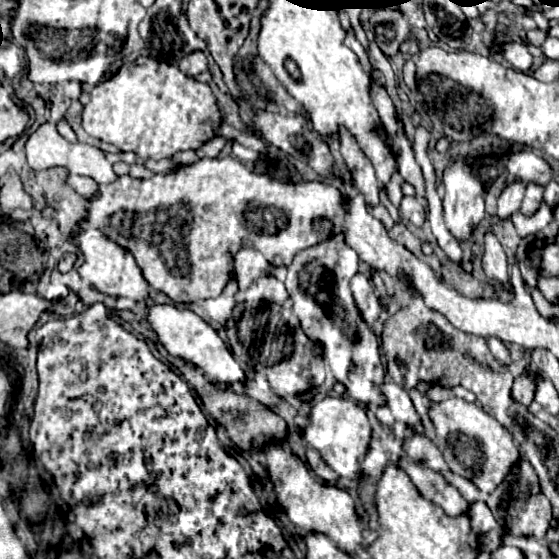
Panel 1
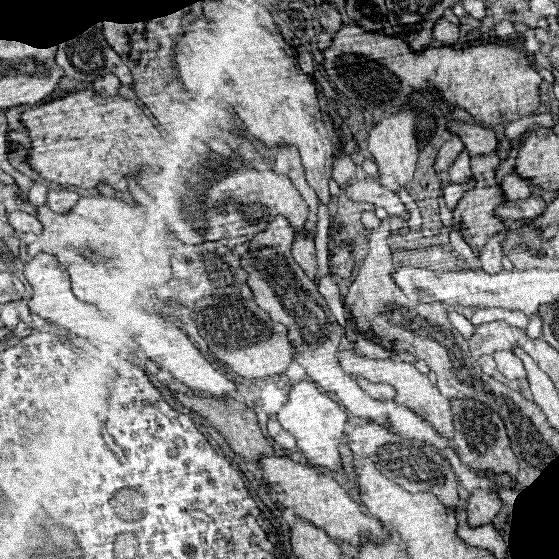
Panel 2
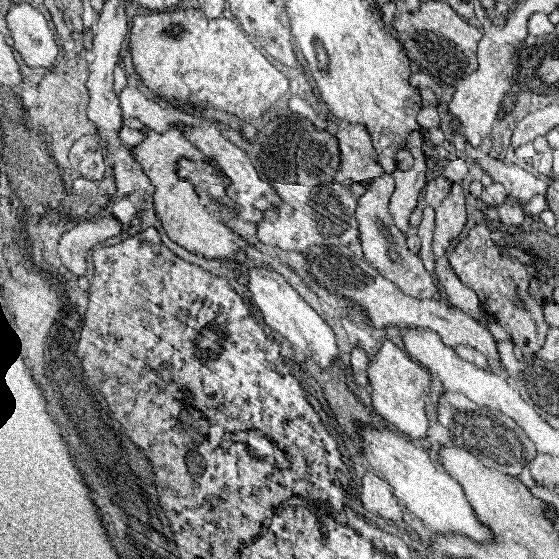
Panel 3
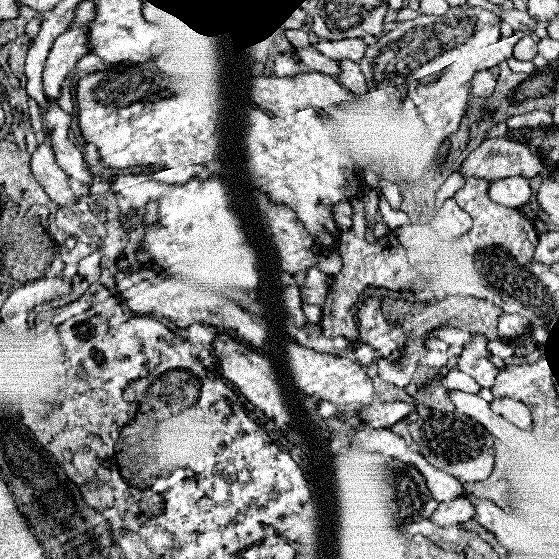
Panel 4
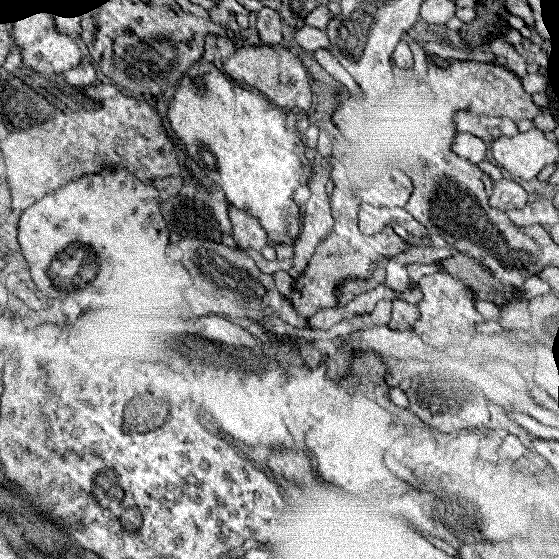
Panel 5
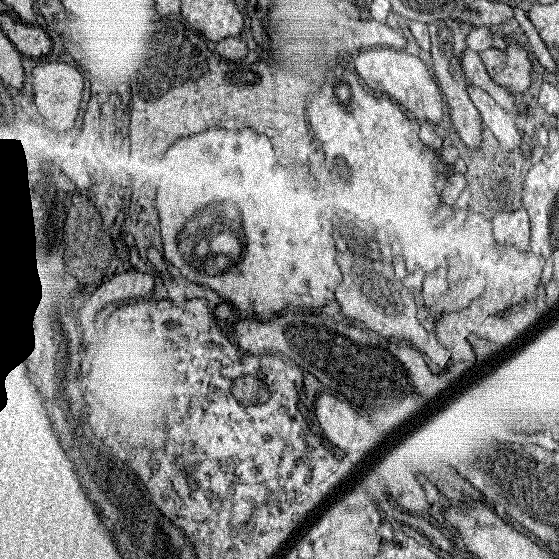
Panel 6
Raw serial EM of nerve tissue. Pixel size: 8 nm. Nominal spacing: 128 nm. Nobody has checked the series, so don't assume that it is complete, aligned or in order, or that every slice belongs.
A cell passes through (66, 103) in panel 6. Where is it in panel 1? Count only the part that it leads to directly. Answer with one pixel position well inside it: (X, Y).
(0, 118)

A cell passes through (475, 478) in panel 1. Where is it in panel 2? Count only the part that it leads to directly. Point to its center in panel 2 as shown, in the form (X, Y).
(414, 390)

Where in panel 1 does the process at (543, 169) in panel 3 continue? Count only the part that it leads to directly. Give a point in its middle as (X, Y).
(184, 228)

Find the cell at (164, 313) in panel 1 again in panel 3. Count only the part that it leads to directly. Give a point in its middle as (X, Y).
(287, 314)

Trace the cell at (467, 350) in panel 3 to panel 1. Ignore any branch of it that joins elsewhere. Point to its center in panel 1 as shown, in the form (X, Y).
(399, 403)

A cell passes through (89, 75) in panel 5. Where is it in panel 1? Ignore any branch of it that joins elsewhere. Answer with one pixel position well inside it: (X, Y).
(197, 62)

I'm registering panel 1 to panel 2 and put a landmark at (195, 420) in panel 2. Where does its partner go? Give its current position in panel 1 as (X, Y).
(235, 429)

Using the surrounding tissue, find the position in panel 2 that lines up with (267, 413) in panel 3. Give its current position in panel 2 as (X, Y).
(195, 473)

